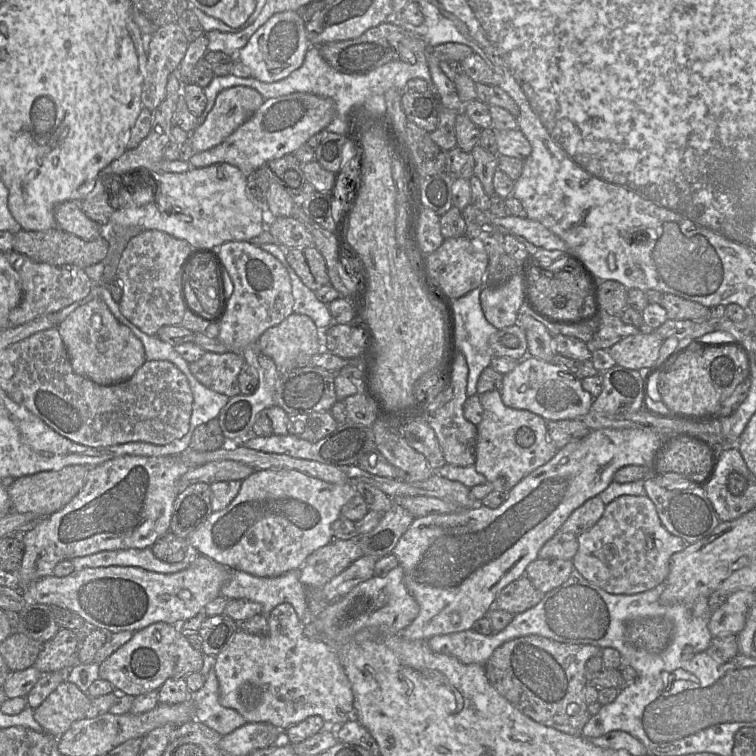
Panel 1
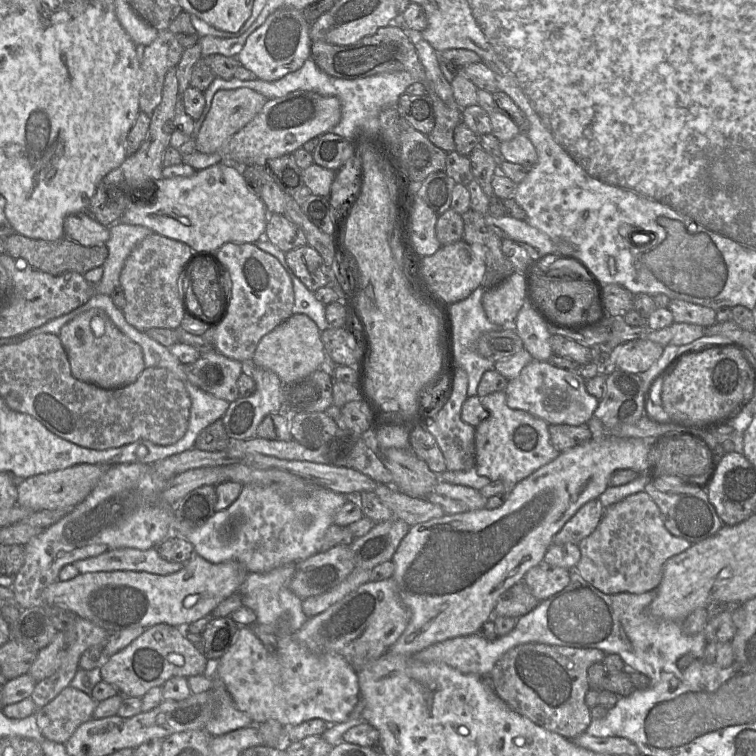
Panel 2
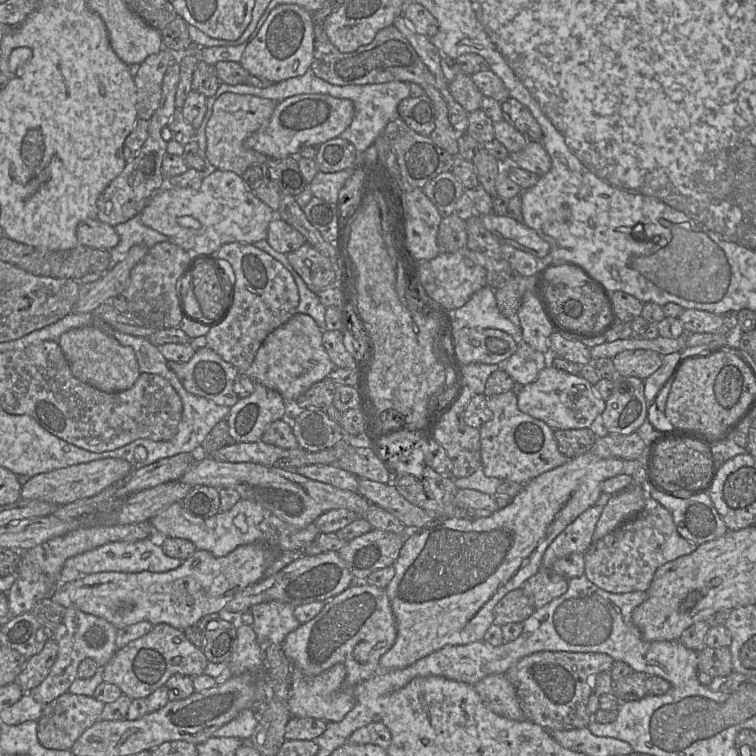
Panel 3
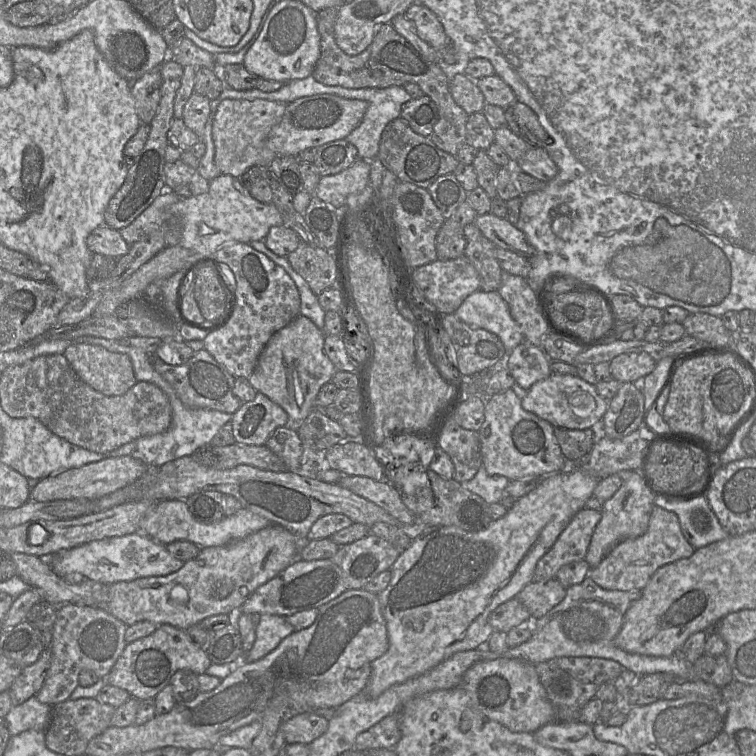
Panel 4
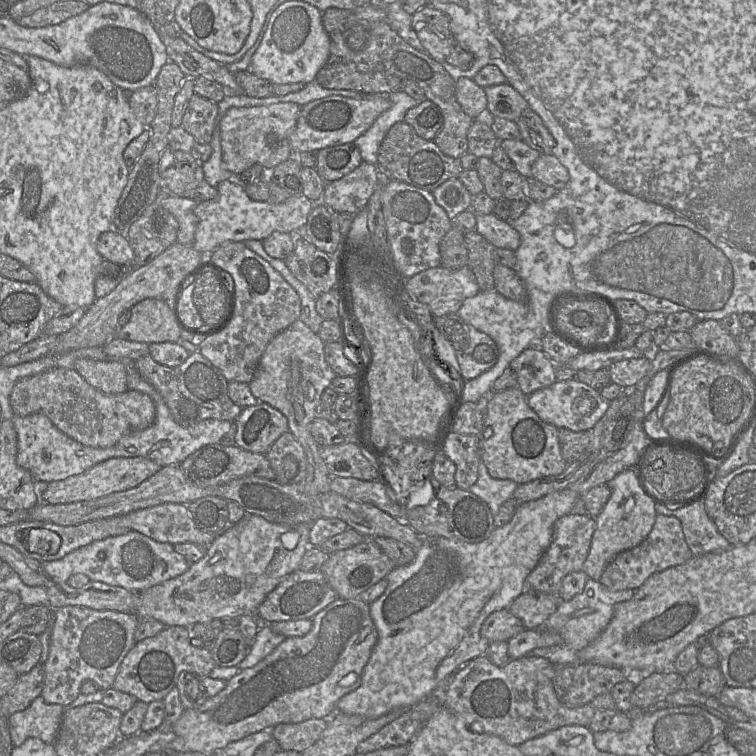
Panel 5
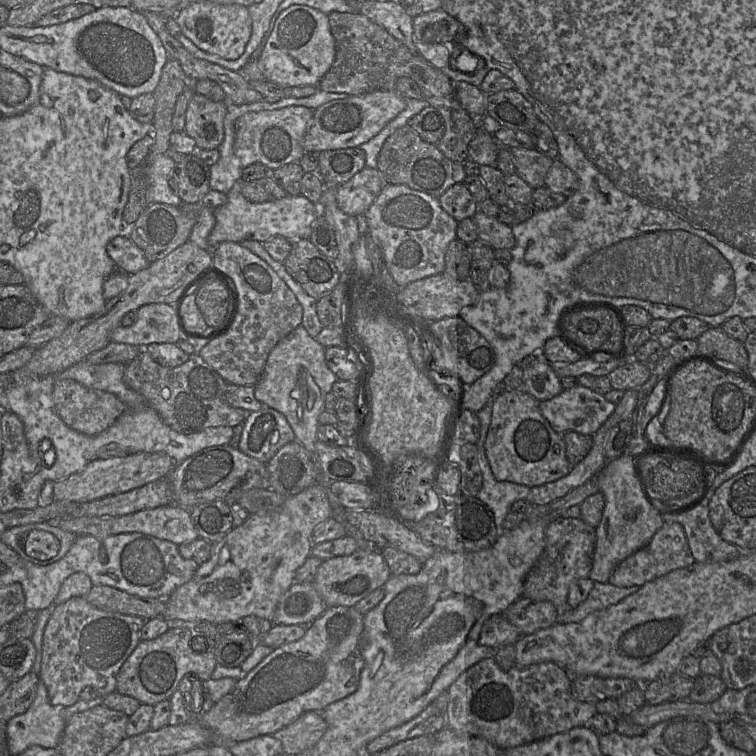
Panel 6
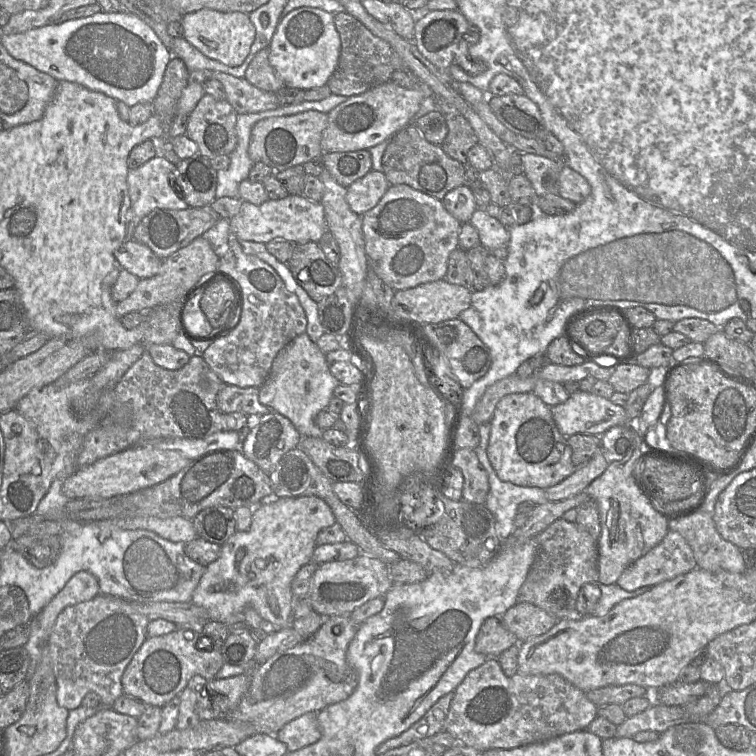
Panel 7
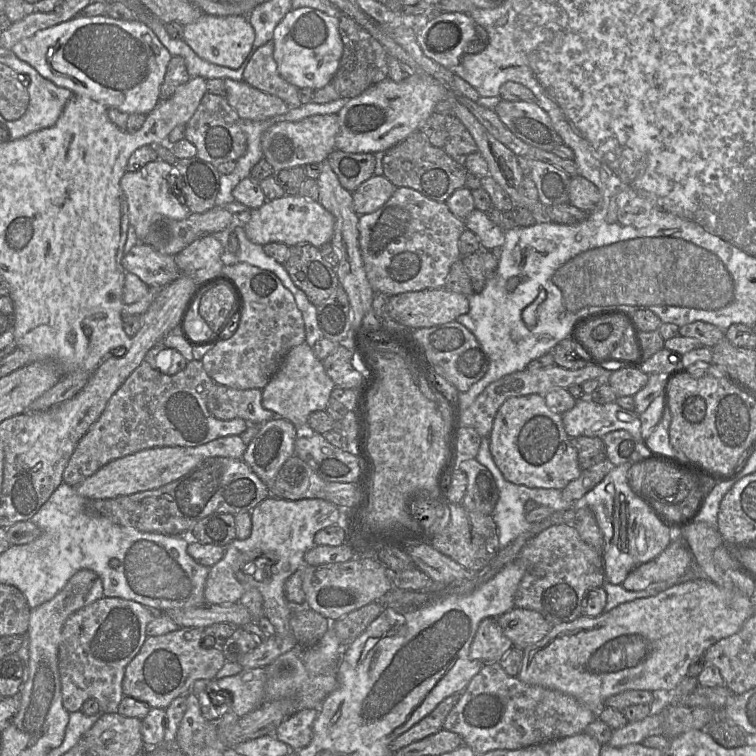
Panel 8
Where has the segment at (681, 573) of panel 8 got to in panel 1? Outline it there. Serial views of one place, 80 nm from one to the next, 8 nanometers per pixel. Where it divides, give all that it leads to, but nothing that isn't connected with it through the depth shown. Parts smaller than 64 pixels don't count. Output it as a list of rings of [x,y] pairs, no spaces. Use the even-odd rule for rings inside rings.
[[[622,495],[609,504],[606,505],[604,513],[599,521],[589,530],[577,536],[578,541],[578,550],[576,555],[573,557],[572,562],[574,565],[574,569],[577,570],[586,580],[596,584],[598,587],[603,589],[604,591],[610,594],[625,594],[632,595],[641,592],[649,591],[661,583],[665,582],[669,570],[670,570],[670,558],[673,554],[684,550],[688,543],[682,538],[671,534],[661,523],[660,518],[658,516],[656,507],[654,503],[650,500],[647,495],[644,496],[634,496],[634,495]],[[647,540],[653,540],[653,547],[649,548],[647,545]]]

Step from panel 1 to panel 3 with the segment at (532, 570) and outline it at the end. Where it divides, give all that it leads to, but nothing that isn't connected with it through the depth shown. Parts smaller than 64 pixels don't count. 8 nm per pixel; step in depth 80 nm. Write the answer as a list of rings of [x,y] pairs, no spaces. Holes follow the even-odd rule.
[[[541,567],[524,582],[522,588],[538,609],[563,595],[568,589],[568,580],[552,568]]]

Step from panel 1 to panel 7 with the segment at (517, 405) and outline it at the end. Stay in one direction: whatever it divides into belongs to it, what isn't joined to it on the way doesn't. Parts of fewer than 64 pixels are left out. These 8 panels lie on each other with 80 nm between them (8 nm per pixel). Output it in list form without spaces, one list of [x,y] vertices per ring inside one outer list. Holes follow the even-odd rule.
[[[581,390],[569,395],[564,403],[551,407],[553,419],[565,437],[574,434],[601,436],[611,427],[629,422],[625,408],[609,399]]]

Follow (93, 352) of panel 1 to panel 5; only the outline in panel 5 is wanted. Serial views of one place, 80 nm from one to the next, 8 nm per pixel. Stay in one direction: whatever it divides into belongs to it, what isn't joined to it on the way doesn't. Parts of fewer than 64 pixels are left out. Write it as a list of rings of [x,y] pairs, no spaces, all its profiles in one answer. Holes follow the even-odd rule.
[[[82,358],[74,369],[91,386],[105,394],[121,394],[128,390],[127,371],[121,360],[93,360]]]

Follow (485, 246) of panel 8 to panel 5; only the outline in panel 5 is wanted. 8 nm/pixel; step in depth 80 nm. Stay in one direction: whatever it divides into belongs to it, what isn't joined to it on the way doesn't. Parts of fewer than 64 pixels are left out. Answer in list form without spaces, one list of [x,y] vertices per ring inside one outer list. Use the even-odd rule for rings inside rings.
[[[494,213],[477,214],[476,231],[496,248],[516,251],[521,243],[521,235],[508,221],[498,218]]]

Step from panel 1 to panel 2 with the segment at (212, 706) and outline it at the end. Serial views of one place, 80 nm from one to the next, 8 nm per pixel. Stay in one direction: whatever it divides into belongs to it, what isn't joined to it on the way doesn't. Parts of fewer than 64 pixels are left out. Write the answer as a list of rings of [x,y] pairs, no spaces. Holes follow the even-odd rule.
[[[208,659],[204,676],[213,680],[211,692],[215,696],[215,712],[204,729],[213,737],[253,725],[252,719],[240,711],[217,673],[218,660]]]

